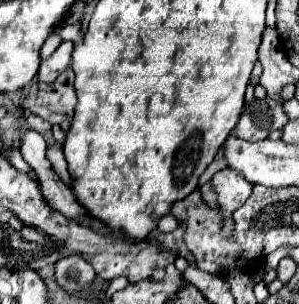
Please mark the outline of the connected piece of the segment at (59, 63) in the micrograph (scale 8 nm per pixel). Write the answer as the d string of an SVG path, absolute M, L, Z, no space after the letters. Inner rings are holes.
M62 42L58 46L58 50L48 60L44 60L40 64L40 68L38 68L38 80L46 82L46 84L54 82L56 76L62 74L68 68L70 58L72 58L72 48L74 48L72 42Z

